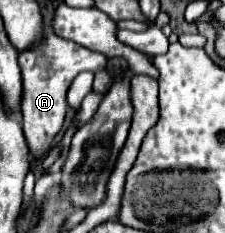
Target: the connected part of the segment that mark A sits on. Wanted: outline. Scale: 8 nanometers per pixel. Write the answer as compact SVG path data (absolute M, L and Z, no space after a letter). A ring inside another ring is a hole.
M55 33L45 35L45 47L37 47L37 51L23 51L19 55L21 75L23 75L23 101L21 101L21 119L23 119L23 133L27 139L27 147L33 159L43 157L51 145L55 135L61 131L67 115L67 89L71 81L81 71L101 71L107 65L105 55L93 53L73 41L57 37ZM43 59L45 63L39 65L37 61Z

